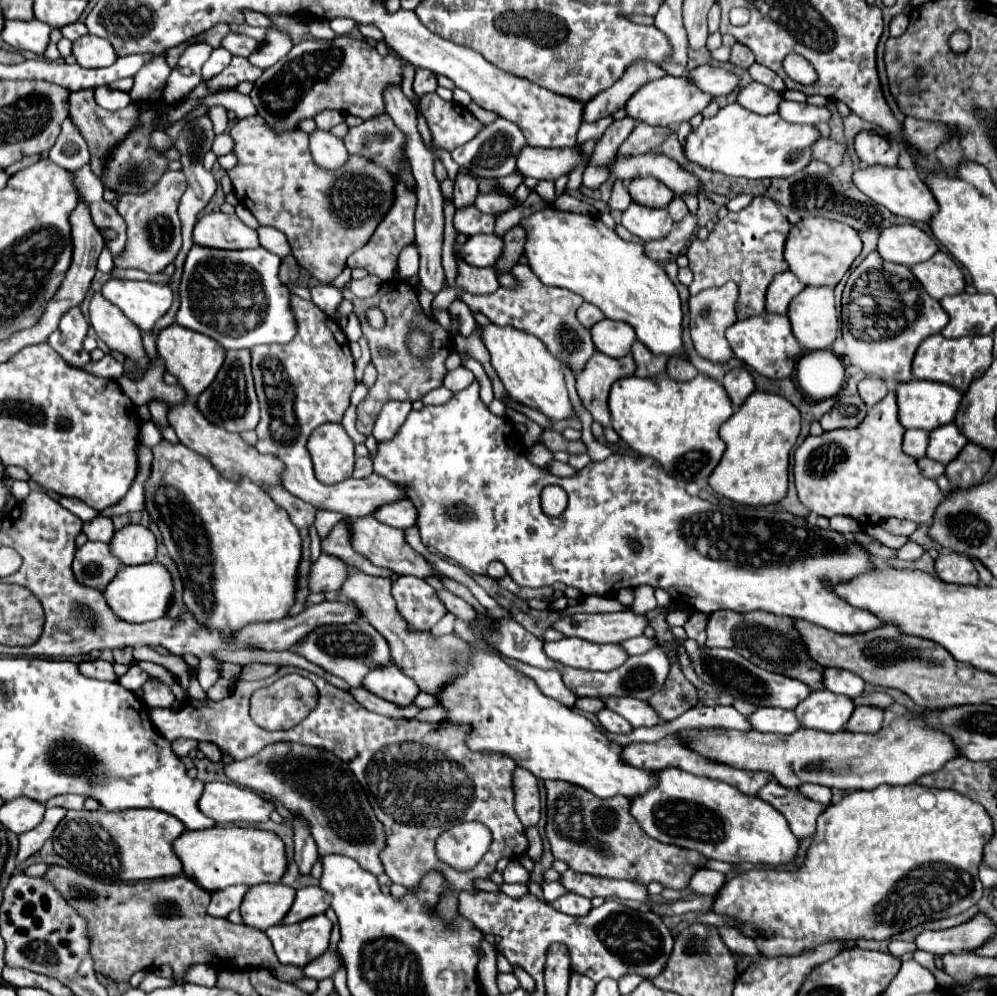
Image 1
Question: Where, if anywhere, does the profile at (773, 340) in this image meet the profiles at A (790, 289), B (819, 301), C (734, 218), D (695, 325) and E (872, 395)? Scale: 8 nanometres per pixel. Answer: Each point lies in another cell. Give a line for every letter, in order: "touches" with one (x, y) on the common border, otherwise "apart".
A: touches (776, 313)
B: touches (793, 333)
C: touches (752, 316)
D: touches (728, 340)
E: apart

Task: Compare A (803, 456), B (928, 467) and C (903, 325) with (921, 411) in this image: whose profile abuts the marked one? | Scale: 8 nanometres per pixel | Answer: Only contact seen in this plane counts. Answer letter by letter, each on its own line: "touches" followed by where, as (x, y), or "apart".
A: touches (897, 408)
B: apart
C: touches (904, 382)

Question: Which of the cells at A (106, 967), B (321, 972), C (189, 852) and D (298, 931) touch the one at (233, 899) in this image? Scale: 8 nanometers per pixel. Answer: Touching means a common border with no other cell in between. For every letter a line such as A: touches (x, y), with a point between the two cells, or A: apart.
A: touches (209, 913)
B: apart
C: touches (231, 885)
D: apart

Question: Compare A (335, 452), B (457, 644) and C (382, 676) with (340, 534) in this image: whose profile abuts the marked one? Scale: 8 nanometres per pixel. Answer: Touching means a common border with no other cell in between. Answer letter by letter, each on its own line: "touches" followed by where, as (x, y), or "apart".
A: apart
B: touches (366, 572)
C: apart

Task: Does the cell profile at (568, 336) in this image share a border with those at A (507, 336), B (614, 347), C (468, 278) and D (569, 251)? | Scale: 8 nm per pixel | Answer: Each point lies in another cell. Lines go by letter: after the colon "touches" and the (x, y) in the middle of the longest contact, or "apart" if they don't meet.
A: touches (534, 335)
B: touches (592, 340)
C: touches (479, 294)
D: touches (549, 285)

